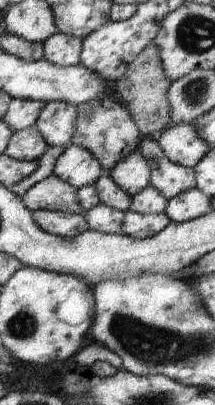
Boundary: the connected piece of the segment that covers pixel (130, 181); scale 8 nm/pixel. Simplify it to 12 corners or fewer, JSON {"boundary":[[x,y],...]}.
{"boundary":[[138,149],[107,174],[131,198],[151,186]]}

